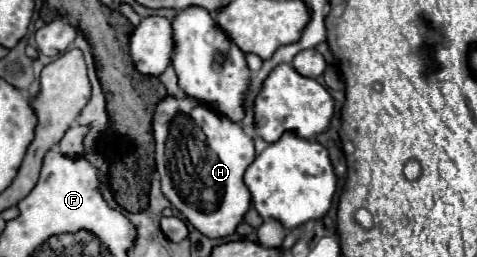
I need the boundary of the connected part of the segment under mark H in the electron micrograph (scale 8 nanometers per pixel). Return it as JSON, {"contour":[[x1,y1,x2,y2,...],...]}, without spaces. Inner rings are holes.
{"contour":[[165,95,155,107,155,161,161,175,161,191,183,217,207,237,227,237,241,223,251,205,251,193,243,183,243,173,255,159,253,137,241,125,227,121,209,105,193,97,179,99]]}

